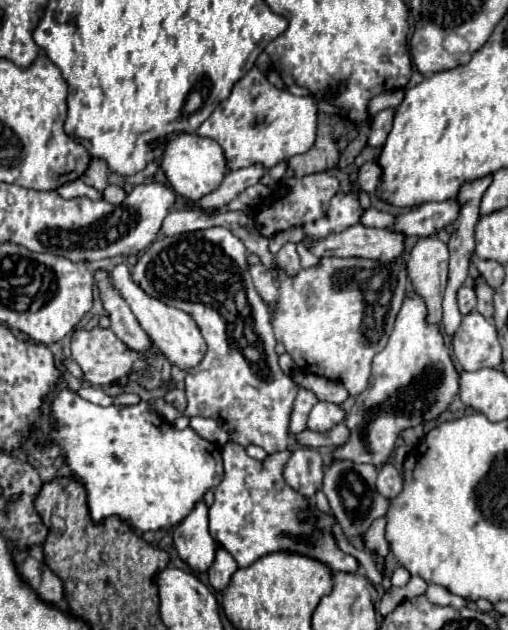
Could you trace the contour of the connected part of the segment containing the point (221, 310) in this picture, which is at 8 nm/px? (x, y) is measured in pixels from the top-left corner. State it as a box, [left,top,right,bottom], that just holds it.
[133,227,299,453]

